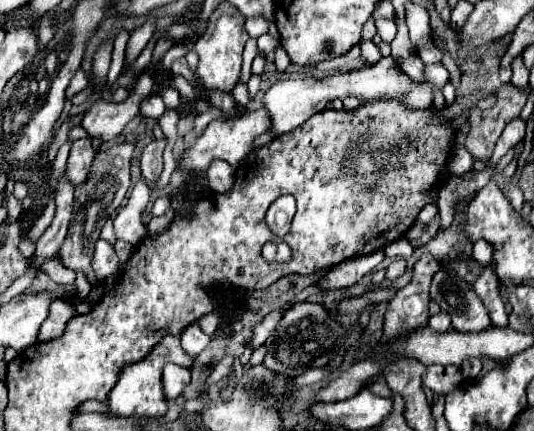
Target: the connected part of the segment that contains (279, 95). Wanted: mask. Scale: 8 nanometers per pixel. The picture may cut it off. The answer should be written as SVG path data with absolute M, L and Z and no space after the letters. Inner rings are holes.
M383 50L381 60L377 64L373 64L371 68L361 68L361 70L353 70L347 74L337 72L337 74L327 76L327 78L279 80L263 96L263 108L271 118L269 132L275 136L293 132L297 126L307 122L315 112L329 108L329 104L335 98L345 98L349 94L355 94L359 98L359 102L373 102L379 98L397 98L397 100L405 102L407 106L427 108L433 104L433 92L441 90L447 84L449 74L447 74L443 64L429 64L425 68L425 76L427 76L427 82L423 82L423 84L413 82L405 72L401 72L401 68L395 64L391 54L387 50Z

